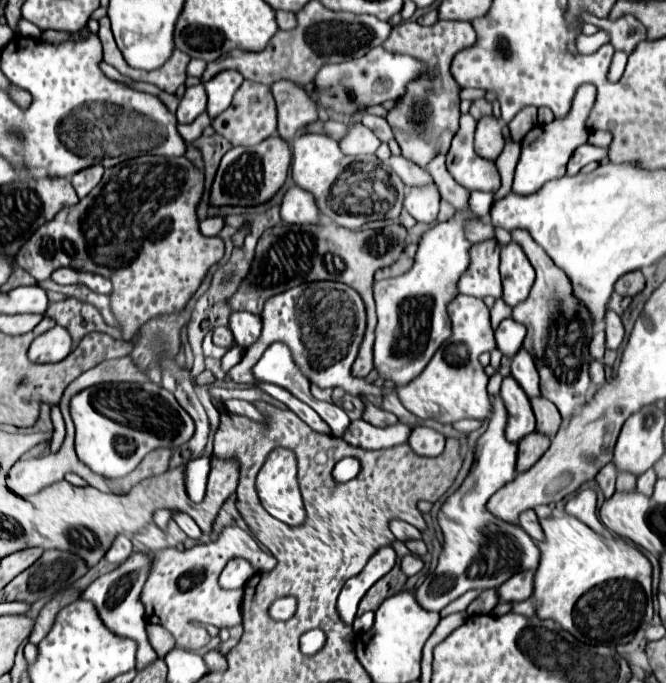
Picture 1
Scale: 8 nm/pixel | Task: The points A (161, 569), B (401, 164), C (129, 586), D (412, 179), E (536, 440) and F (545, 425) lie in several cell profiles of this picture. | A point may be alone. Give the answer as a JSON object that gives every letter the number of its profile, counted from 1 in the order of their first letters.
{"A":1,"B":2,"C":3,"D":2,"E":4,"F":5}

